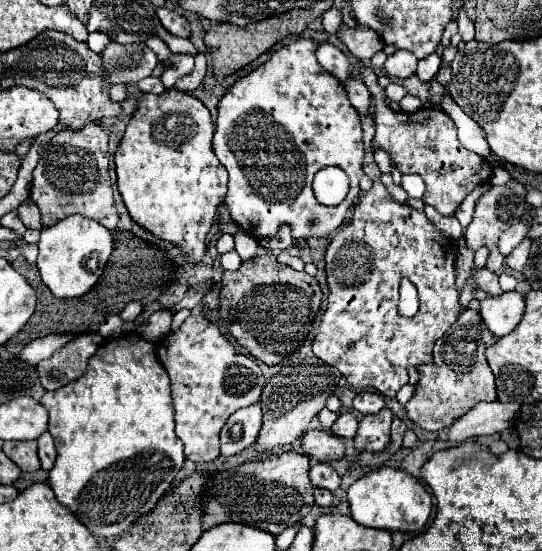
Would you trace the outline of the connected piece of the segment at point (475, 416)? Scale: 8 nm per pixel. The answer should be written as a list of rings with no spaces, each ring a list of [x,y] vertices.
[[[479,403],[479,407],[471,409],[451,425],[449,441],[463,443],[477,435],[491,435],[509,429],[513,427],[513,419],[517,419],[517,411],[519,403]]]

